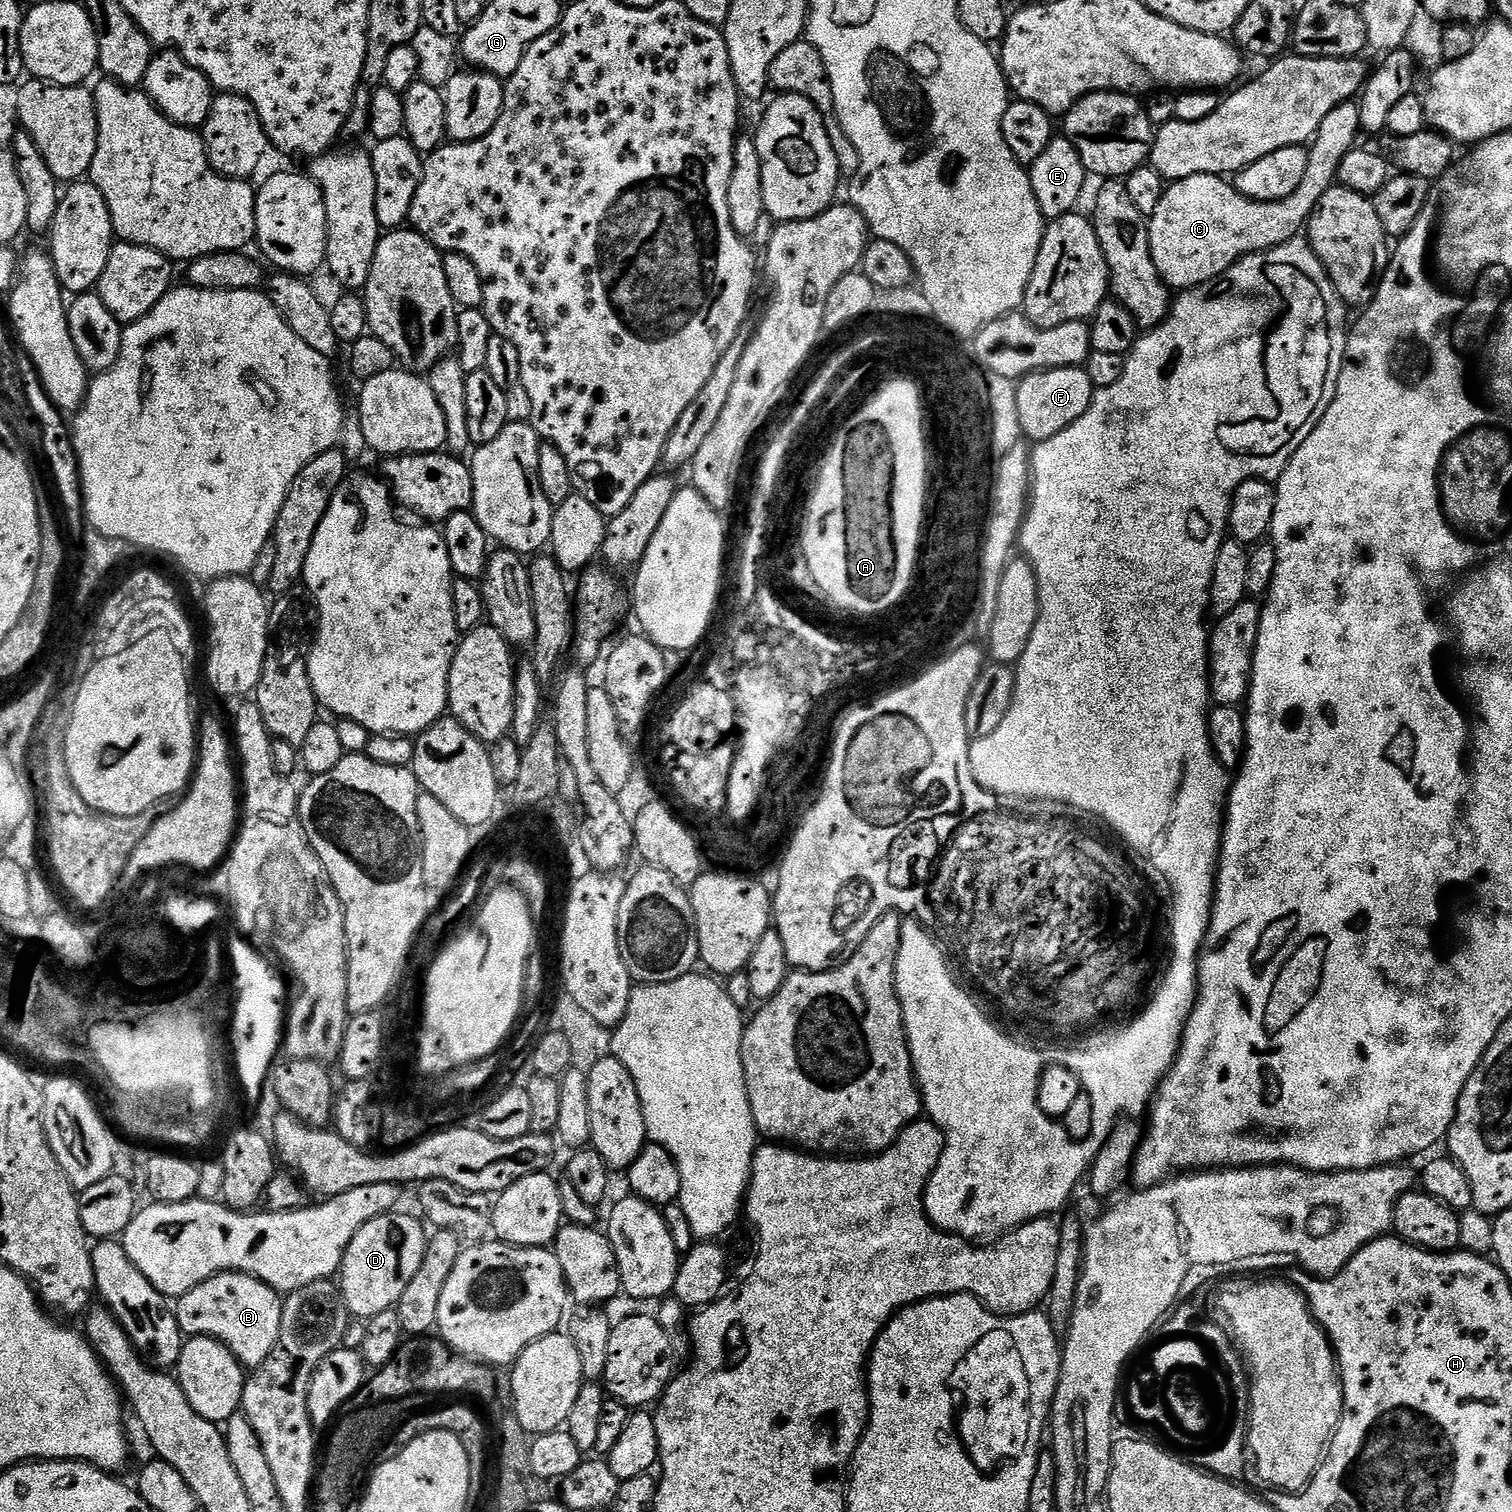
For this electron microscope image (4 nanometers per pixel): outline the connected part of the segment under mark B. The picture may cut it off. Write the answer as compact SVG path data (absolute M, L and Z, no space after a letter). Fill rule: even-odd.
M220 1272L217 1276L211 1276L206 1282L194 1286L194 1290L190 1290L185 1296L179 1297L174 1304L176 1320L185 1337L213 1336L216 1340L221 1340L248 1370L259 1368L274 1350L282 1326L283 1309L284 1300L281 1293L244 1272Z

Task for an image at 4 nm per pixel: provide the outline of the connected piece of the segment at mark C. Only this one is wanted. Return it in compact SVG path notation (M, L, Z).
M1359 103L1334 106L1322 118L1322 126L1316 132L1314 144L1320 148L1309 151L1308 173L1302 186L1294 194L1274 202L1246 198L1235 183L1222 176L1198 174L1171 181L1162 194L1162 202L1158 202L1158 210L1148 220L1150 254L1165 284L1172 290L1197 288L1219 280L1242 256L1265 252L1297 239L1305 231L1322 194L1337 183L1344 157L1341 150L1357 147L1356 135L1361 132Z

